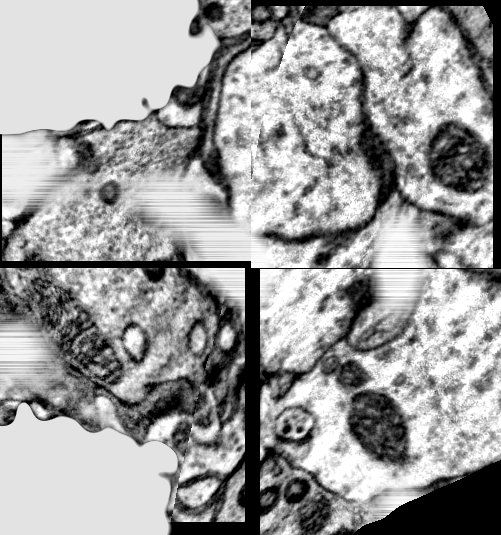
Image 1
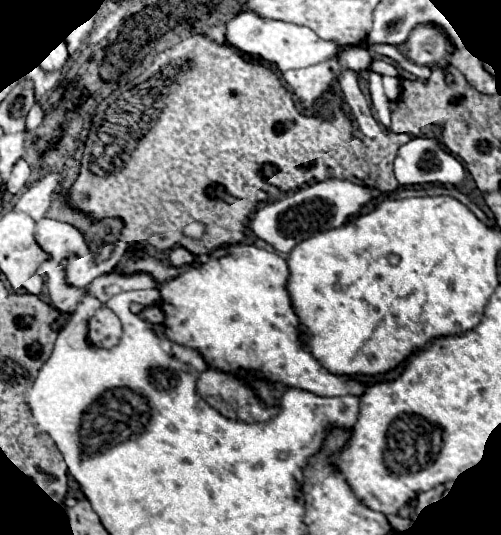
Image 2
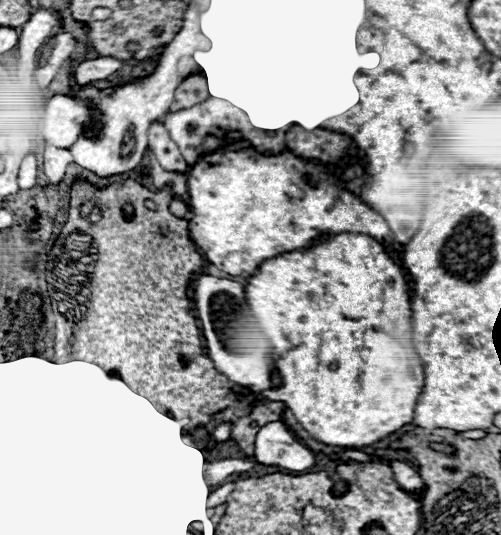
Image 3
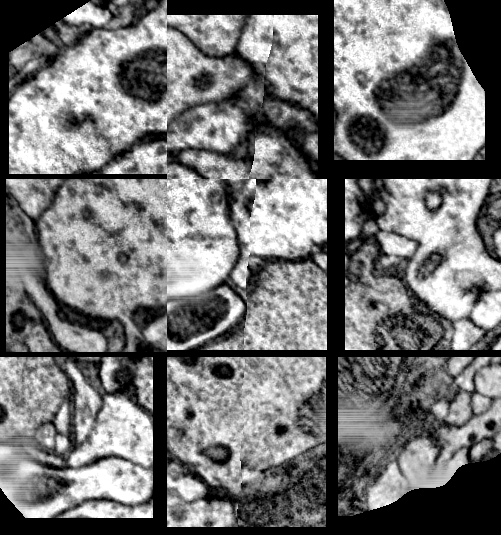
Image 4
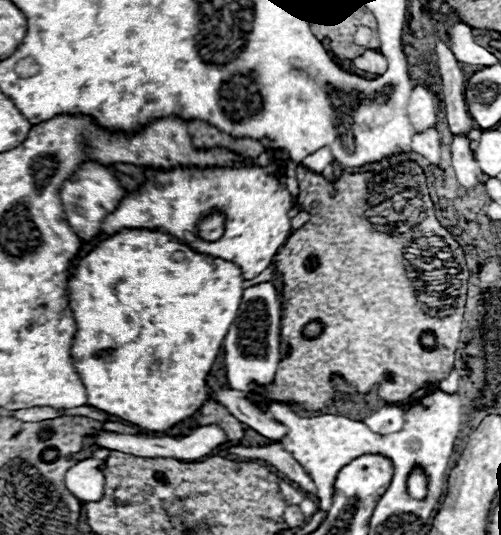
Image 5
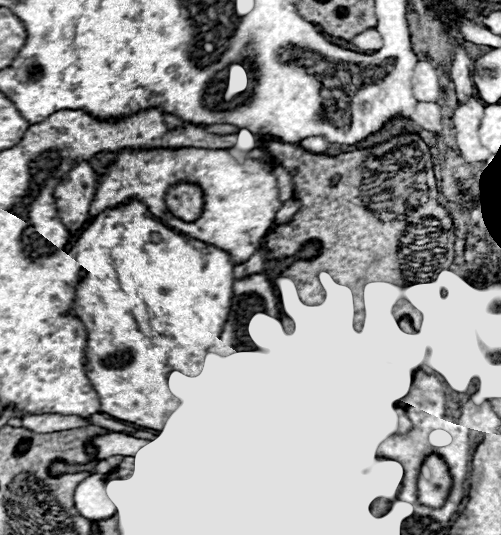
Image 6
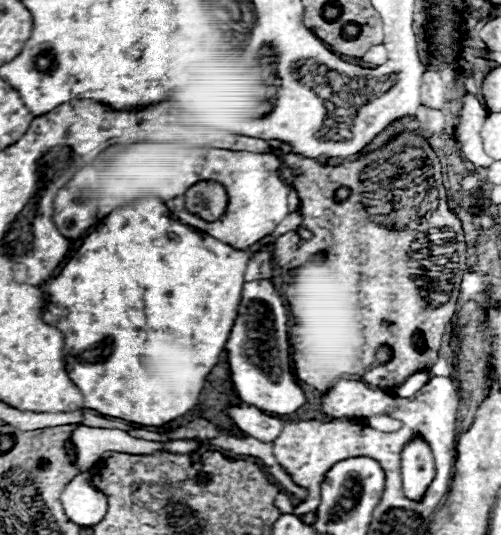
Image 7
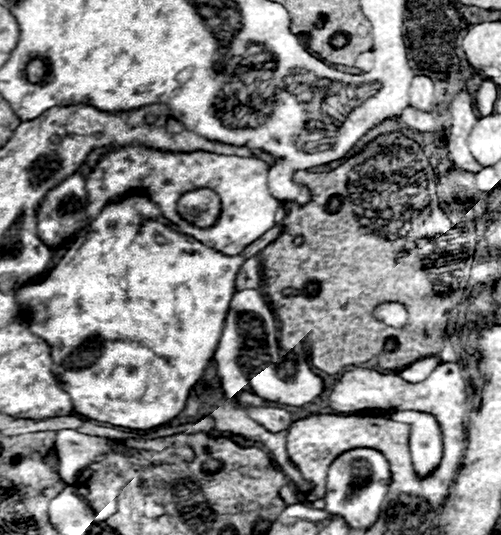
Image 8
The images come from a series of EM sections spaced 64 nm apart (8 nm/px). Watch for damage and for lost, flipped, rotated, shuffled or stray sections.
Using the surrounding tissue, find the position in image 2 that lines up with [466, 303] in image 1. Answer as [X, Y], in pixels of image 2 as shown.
[271, 471]

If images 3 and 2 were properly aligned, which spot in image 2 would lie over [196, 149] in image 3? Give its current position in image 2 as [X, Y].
[152, 302]

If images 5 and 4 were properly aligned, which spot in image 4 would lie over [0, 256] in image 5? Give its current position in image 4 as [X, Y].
[119, 67]

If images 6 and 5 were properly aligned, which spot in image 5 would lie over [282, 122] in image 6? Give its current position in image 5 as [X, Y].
[292, 137]

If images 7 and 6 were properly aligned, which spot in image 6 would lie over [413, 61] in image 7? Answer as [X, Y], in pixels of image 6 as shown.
[406, 45]

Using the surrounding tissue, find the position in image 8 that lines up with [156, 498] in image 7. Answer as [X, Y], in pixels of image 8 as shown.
[166, 489]

